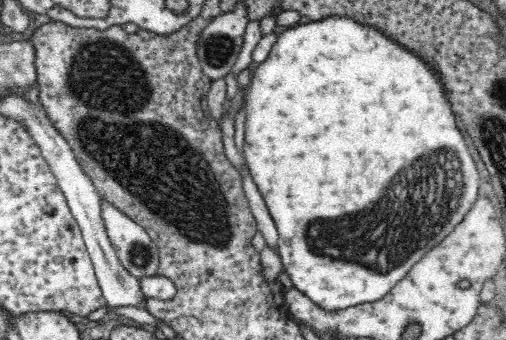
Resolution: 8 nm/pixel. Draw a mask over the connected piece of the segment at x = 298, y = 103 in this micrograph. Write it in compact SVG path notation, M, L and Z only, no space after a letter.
M347 17L303 20L294 26L278 30L277 40L268 57L262 63L252 66L251 82L245 95L245 142L242 155L248 174L276 224L283 268L290 275L294 287L322 308L339 310L382 299L411 272L415 263L464 221L466 213L478 199L480 173L476 171L476 165L468 155L464 139L454 123L454 115L452 111L448 111L448 103L444 101L435 73L432 73L415 55L402 49L379 31L354 23Z

